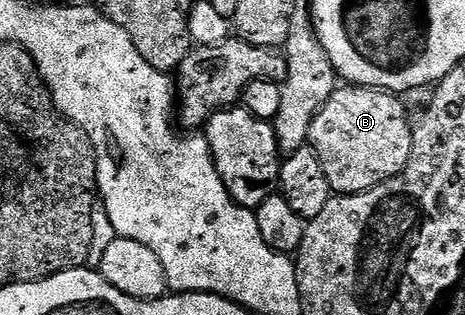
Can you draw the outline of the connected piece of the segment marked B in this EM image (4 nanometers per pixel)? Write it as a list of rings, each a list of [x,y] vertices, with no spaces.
[[[339,86],[311,122],[308,147],[319,154],[334,194],[369,192],[398,176],[411,158],[413,124],[400,95],[384,88]]]

